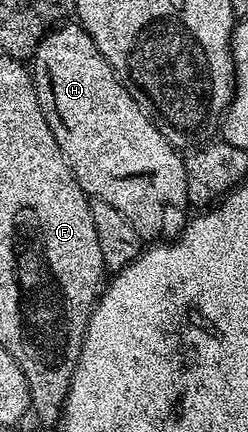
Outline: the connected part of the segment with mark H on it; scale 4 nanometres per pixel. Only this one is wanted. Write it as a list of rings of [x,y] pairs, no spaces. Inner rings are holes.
[[[62,22],[41,38],[41,44],[39,44],[31,56],[31,74],[33,76],[33,88],[37,90],[37,100],[45,114],[47,125],[59,145],[59,149],[63,153],[63,157],[67,161],[75,181],[79,181],[79,185],[85,190],[86,195],[93,199],[107,201],[107,205],[111,205],[119,213],[123,213],[123,217],[127,217],[127,221],[135,228],[138,235],[142,237],[148,236],[147,234],[153,235],[156,231],[163,230],[165,227],[165,207],[177,207],[180,203],[184,204],[186,202],[187,177],[185,176],[185,161],[182,152],[170,145],[167,137],[163,137],[163,133],[159,133],[159,129],[149,120],[149,116],[137,104],[135,97],[131,97],[129,90],[119,81],[119,77],[113,72],[111,65],[103,57],[103,53],[99,53],[95,41],[91,41],[91,37],[86,33],[80,22]]]

